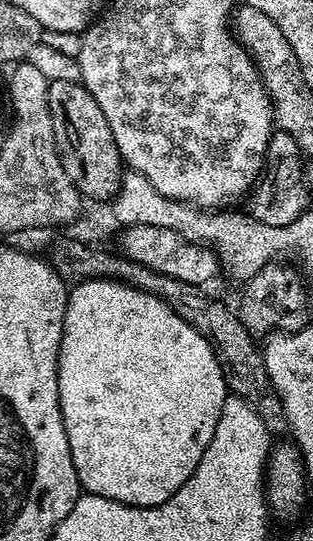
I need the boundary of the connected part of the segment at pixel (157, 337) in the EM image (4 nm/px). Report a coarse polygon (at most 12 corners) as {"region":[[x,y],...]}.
{"region":[[118,280],[68,293],[58,402],[87,495],[153,508],[229,396]]}

